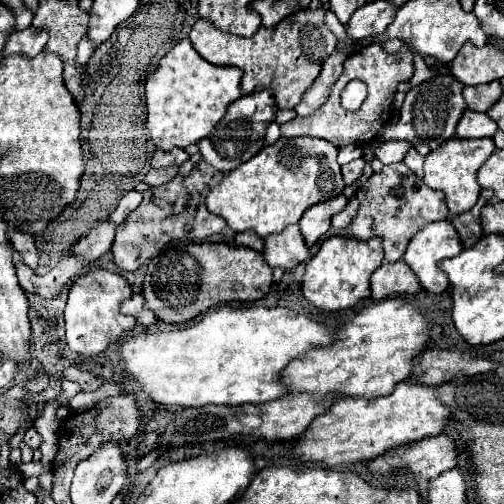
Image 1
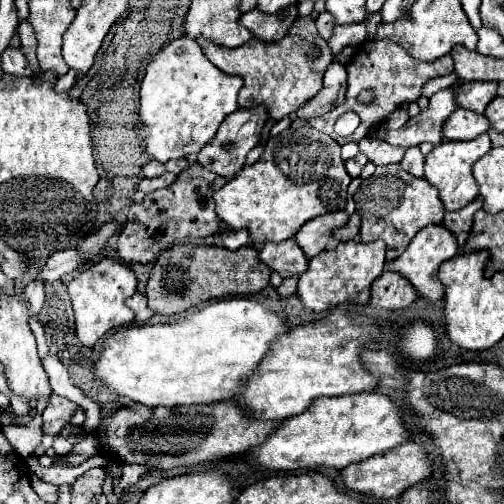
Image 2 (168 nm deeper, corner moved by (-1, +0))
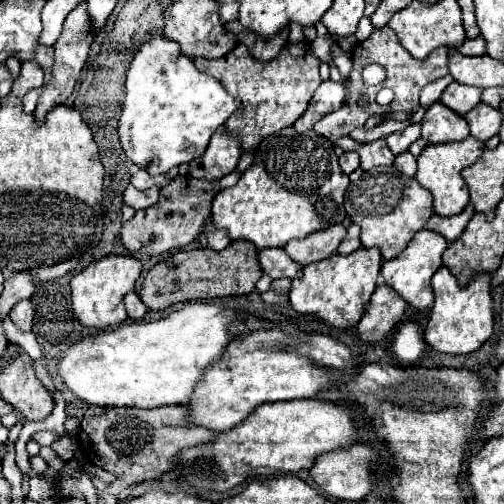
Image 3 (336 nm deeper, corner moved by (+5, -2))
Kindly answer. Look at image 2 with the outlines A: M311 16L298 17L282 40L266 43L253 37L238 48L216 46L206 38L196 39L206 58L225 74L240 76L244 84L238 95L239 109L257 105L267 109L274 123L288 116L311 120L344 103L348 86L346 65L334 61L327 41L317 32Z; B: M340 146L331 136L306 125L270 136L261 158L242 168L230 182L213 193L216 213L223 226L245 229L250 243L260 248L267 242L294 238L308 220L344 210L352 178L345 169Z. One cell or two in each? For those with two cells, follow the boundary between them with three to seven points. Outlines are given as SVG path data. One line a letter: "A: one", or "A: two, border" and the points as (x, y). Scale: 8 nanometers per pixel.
A: two, border (334, 61), (325, 70), (322, 77), (322, 85), (318, 92), (306, 101), (293, 115)
B: one

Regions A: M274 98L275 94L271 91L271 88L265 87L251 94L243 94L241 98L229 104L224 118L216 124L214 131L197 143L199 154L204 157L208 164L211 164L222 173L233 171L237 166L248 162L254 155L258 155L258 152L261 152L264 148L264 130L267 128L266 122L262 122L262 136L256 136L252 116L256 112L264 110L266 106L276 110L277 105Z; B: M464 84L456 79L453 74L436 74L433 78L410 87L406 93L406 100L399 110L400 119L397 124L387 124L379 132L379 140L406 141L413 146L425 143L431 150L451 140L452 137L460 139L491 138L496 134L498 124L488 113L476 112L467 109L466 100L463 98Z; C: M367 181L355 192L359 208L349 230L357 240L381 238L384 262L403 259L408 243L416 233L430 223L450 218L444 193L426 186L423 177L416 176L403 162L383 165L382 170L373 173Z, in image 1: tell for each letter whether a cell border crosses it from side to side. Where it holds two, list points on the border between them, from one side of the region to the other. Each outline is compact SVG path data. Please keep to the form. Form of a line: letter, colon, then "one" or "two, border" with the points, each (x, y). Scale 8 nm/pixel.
A: one
B: two, border (466, 108), (457, 122), (455, 136)
C: one

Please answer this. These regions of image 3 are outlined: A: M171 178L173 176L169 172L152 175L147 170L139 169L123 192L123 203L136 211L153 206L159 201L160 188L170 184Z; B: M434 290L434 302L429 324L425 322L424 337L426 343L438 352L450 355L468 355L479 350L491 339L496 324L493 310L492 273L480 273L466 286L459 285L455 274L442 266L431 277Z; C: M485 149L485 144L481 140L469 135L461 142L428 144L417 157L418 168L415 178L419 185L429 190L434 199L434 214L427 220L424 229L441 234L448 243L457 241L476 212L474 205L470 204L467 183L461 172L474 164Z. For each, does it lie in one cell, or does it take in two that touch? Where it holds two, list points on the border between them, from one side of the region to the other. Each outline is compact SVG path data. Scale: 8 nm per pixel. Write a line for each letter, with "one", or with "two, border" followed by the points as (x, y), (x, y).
A: two, border (130, 183), (139, 189), (145, 189), (152, 185), (156, 185), (159, 188)
B: one
C: two, border (469, 204), (454, 215), (434, 213)

